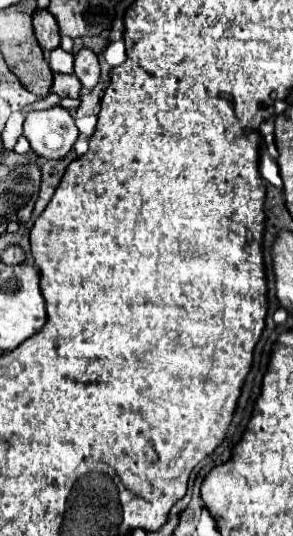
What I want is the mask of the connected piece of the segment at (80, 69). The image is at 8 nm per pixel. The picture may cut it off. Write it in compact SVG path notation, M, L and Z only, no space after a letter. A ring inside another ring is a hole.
M82 48L74 56L74 74L82 82L84 90L92 90L98 84L98 80L100 80L100 64L98 64L98 58L96 58L96 54L92 50Z

